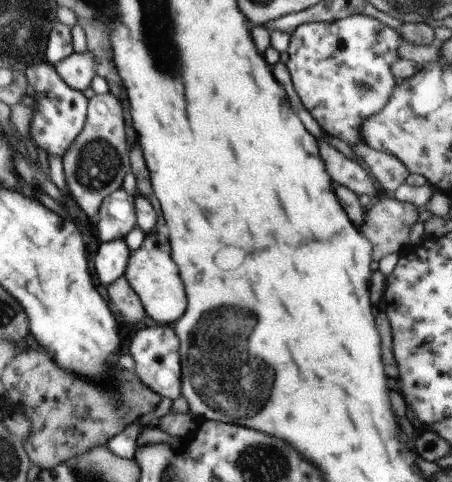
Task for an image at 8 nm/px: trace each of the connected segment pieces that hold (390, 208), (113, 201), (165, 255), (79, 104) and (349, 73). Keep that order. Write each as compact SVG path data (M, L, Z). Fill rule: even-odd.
M376 198L365 209L364 220L359 225L374 244L376 261L385 254L399 254L401 246L407 244L409 228L417 220L415 205L393 198Z
M119 188L106 196L98 210L94 234L100 242L109 242L125 235L136 227L134 197Z
M155 233L145 234L139 248L131 252L123 276L138 293L138 299L142 300L143 308L153 322L171 326L171 322L175 323L186 311L186 292L178 267L170 256L169 238Z
M36 62L28 66L23 73L33 97L32 116L28 127L28 138L39 152L49 156L62 156L83 128L88 100L85 96L66 83L55 72L54 65Z
M363 13L352 14L333 22L303 23L289 35L287 67L294 91L302 107L317 121L323 133L348 145L362 141L362 122L386 106L398 80L393 75L393 64L399 59L398 48L402 35L375 17Z

